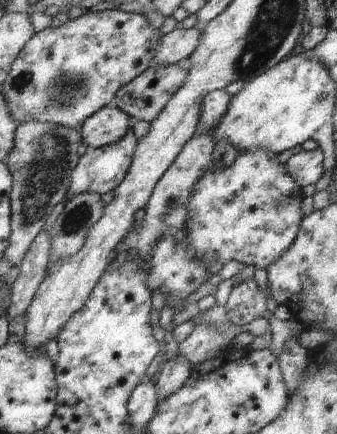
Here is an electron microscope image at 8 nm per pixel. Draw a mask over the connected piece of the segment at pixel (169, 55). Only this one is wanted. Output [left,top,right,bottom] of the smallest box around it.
[154,25,201,65]

